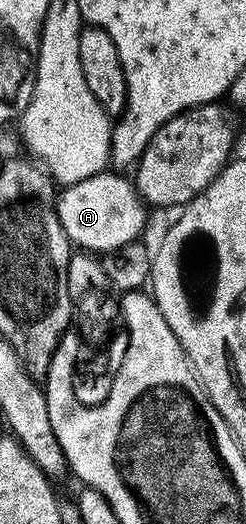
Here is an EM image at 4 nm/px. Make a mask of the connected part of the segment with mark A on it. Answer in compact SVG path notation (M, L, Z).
M123 173L95 174L59 191L54 203L56 215L73 247L84 252L107 252L122 248L141 237L149 211L135 185L120 174Z

